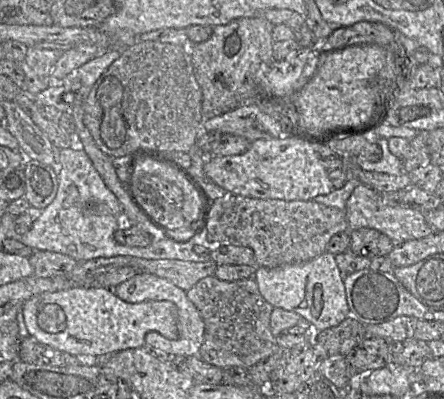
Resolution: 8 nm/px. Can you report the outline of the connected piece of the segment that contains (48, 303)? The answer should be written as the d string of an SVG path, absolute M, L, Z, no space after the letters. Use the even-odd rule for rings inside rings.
M96 285L75 286L33 296L23 303L22 315L27 334L38 344L73 357L103 357L142 348L148 332L157 332L169 340L178 339L178 309L173 302L127 303L114 290Z

